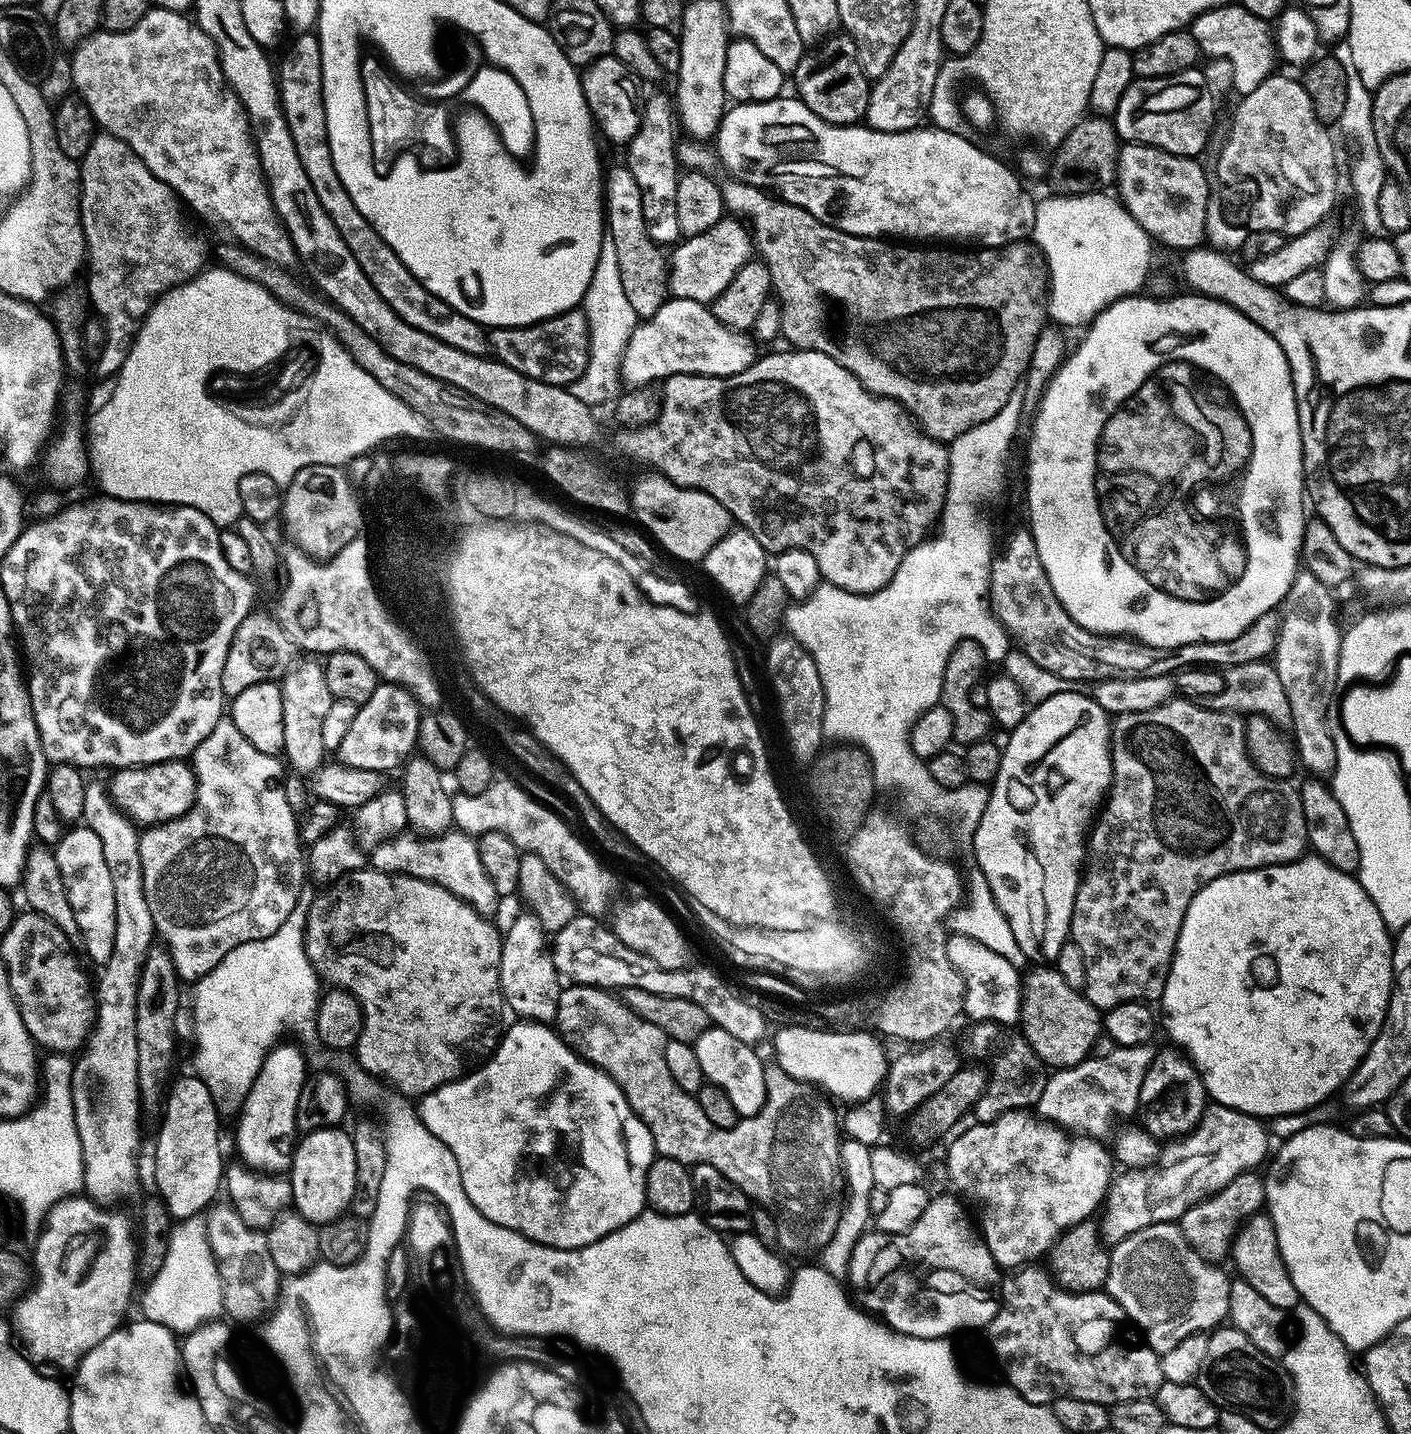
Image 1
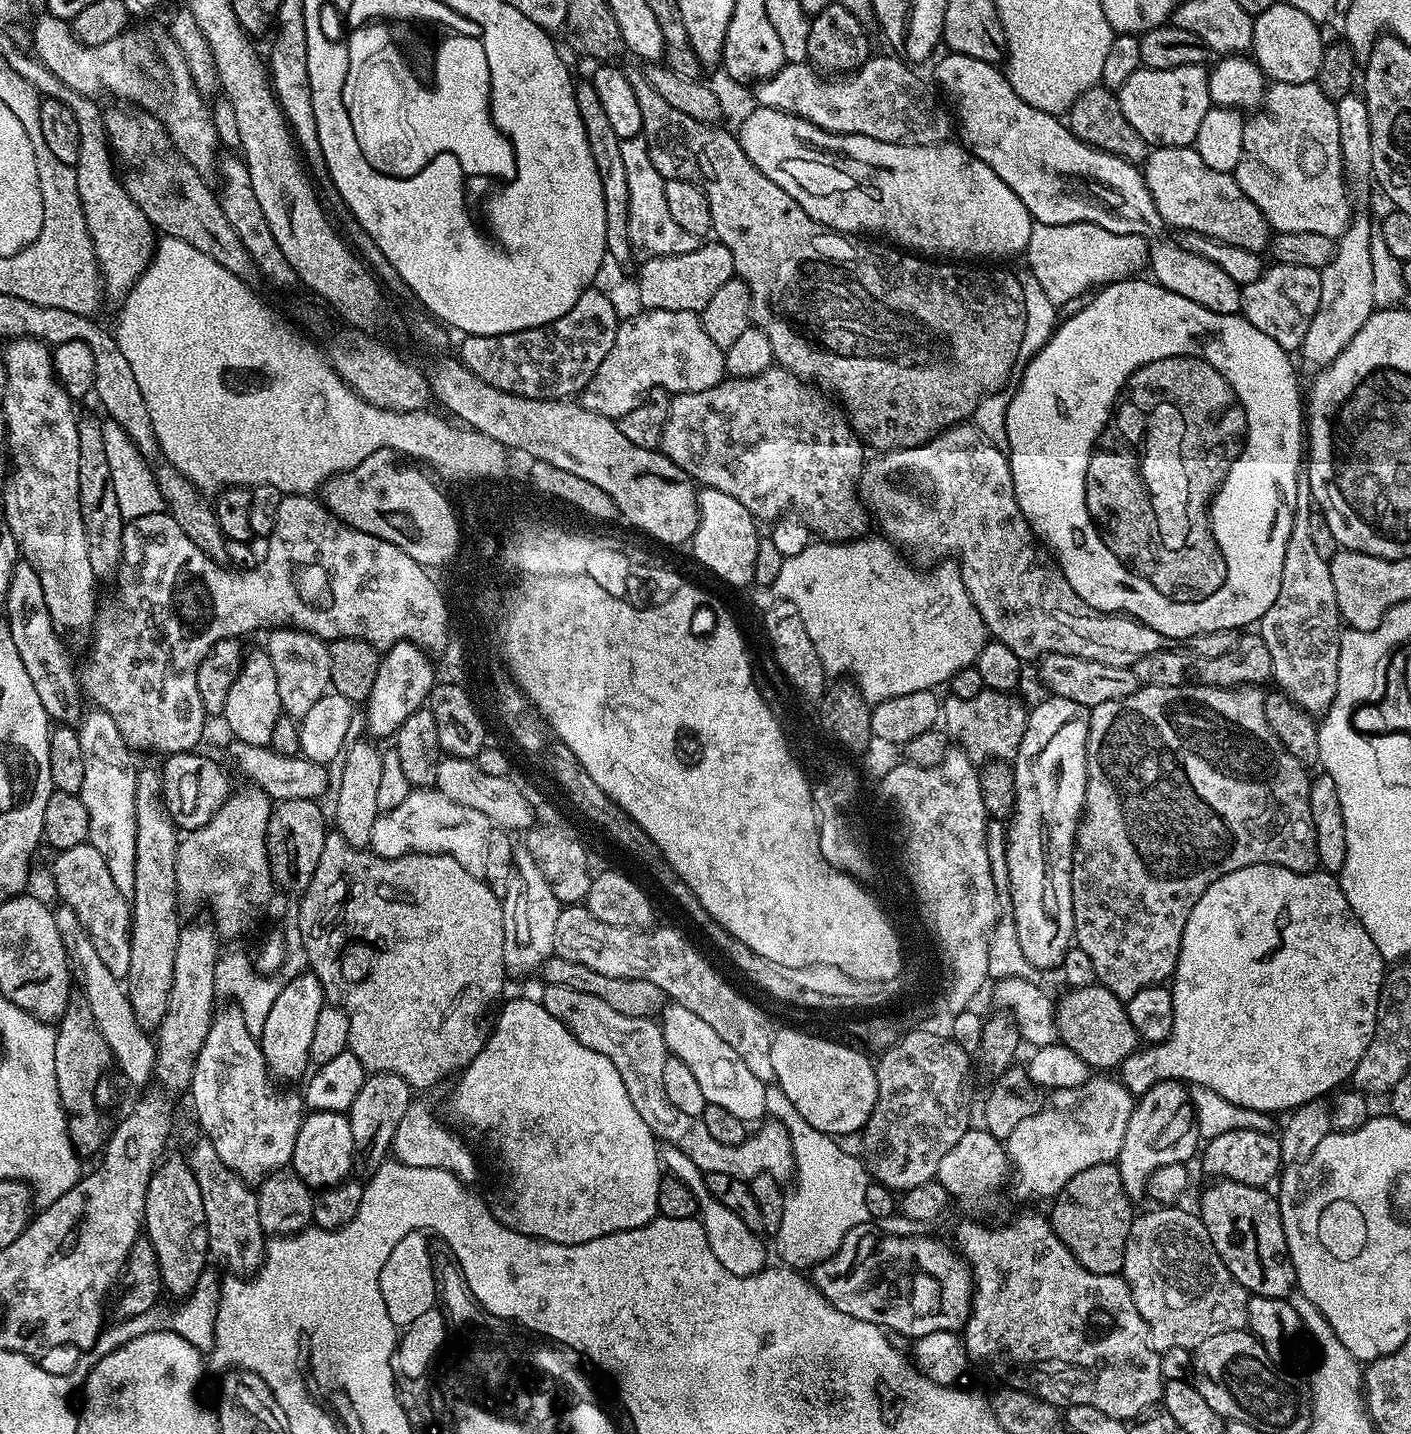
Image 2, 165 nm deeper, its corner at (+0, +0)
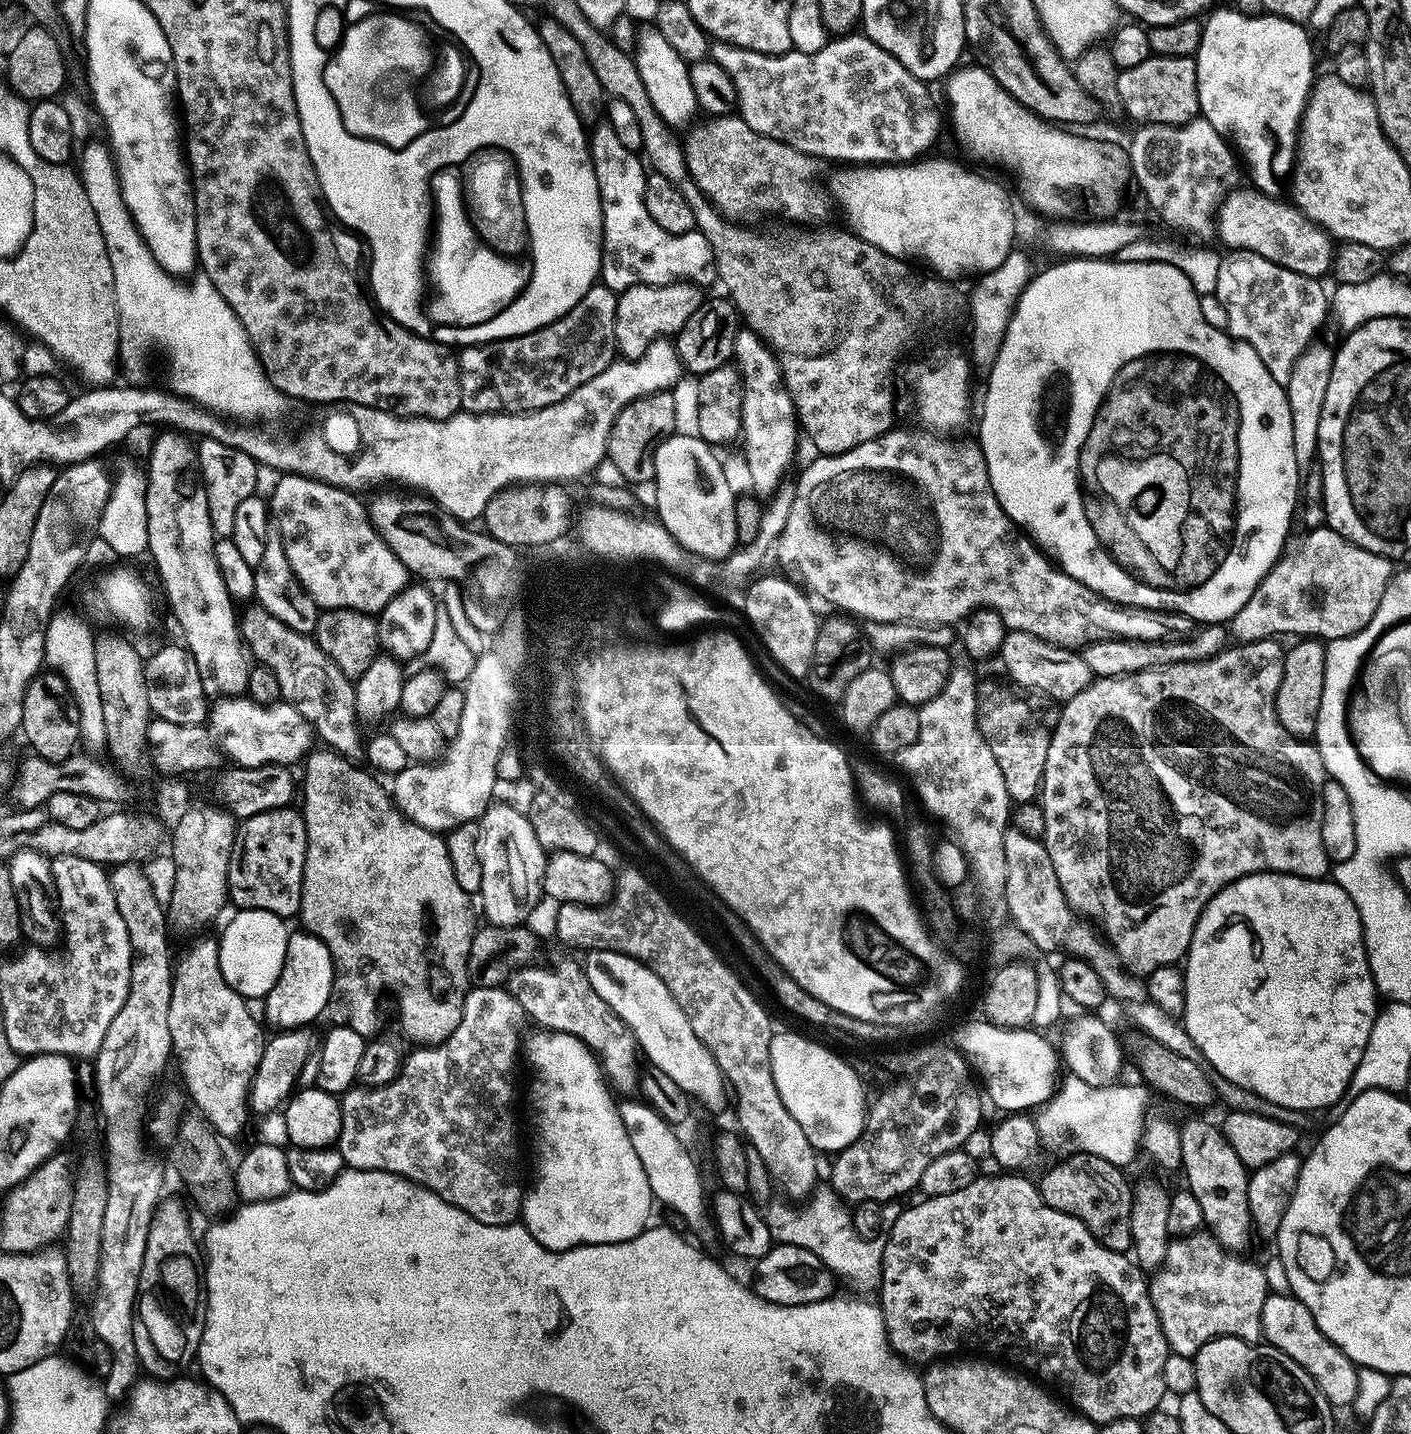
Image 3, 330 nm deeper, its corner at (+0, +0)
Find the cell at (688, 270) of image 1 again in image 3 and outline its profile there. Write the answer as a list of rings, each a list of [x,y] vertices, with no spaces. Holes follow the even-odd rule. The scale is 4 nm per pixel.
[[[677,282],[675,284],[635,284],[630,286],[625,292],[619,293],[614,300],[614,316],[616,312],[616,340],[620,343],[623,359],[637,360],[642,354],[646,354],[648,345],[654,340],[661,338],[675,337],[682,326],[698,310],[698,306],[703,304],[706,296],[701,289],[691,282]]]

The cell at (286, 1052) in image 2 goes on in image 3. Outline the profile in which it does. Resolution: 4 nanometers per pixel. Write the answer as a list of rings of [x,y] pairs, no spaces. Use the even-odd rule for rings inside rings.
[[[303,930],[293,931],[288,937],[285,964],[278,975],[277,984],[263,998],[265,1021],[272,1023],[276,1030],[311,1025],[311,1020],[323,1014],[331,996],[334,996],[334,973],[330,950],[326,950],[319,936],[311,936]]]

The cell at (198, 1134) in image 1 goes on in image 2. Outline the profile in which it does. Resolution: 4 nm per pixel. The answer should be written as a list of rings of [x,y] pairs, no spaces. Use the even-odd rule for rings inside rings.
[[[170,1156],[152,1173],[148,1183],[142,1228],[154,1246],[163,1291],[183,1298],[192,1293],[198,1278],[206,1271],[204,1263],[210,1260],[210,1249],[198,1178],[194,1178],[187,1159]]]

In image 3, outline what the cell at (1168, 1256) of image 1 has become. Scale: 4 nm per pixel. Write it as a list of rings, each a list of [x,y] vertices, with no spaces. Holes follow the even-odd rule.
[[[1207,1230],[1191,1232],[1191,1234],[1188,1236],[1178,1236],[1169,1239],[1164,1263],[1151,1273],[1148,1293],[1152,1299],[1154,1310],[1158,1314],[1158,1322],[1160,1323],[1162,1334],[1166,1338],[1169,1349],[1171,1349],[1175,1355],[1195,1357],[1196,1351],[1198,1351],[1201,1346],[1203,1346],[1206,1342],[1210,1342],[1214,1338],[1218,1338],[1219,1336],[1237,1336],[1239,1340],[1245,1340],[1251,1344],[1261,1343],[1262,1302],[1266,1302],[1266,1298],[1268,1295],[1270,1295],[1268,1290],[1268,1283],[1266,1282],[1266,1274],[1264,1273],[1263,1267],[1261,1267],[1259,1263],[1251,1264],[1250,1261],[1244,1259],[1248,1258],[1245,1258],[1243,1255],[1234,1252],[1229,1252],[1227,1248],[1223,1248],[1223,1246],[1220,1245],[1214,1237],[1212,1237],[1211,1232]]]

